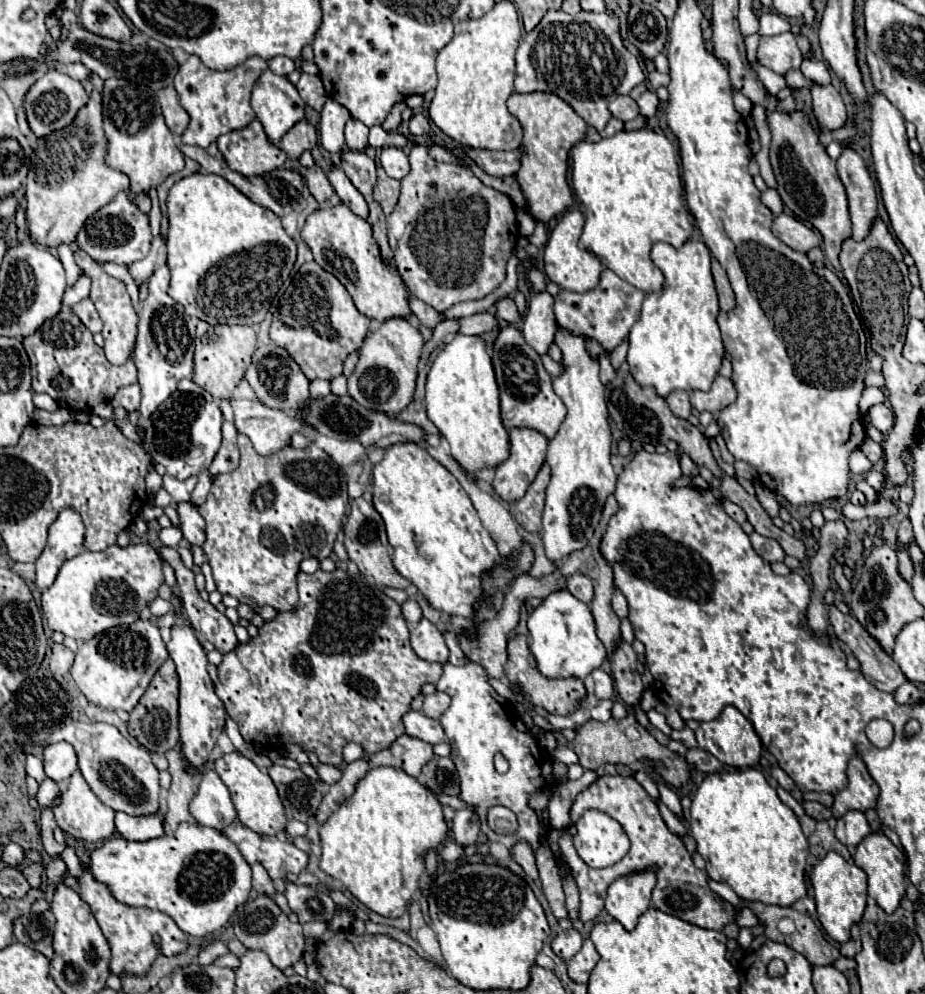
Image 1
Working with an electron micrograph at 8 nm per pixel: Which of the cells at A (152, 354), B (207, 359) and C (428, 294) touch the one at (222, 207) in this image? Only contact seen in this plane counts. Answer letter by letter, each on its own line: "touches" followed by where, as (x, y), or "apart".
A: touches (174, 298)
B: touches (225, 324)
C: apart

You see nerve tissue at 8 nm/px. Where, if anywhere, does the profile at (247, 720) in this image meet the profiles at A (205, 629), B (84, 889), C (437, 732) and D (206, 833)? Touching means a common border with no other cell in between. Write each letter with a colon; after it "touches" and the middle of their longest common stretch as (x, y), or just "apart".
A: touches (231, 649)
B: apart
C: touches (403, 721)
D: apart

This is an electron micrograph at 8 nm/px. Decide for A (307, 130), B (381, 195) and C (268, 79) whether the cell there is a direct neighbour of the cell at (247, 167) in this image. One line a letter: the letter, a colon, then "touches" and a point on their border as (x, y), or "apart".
A: touches (282, 150)
B: apart
C: touches (265, 132)

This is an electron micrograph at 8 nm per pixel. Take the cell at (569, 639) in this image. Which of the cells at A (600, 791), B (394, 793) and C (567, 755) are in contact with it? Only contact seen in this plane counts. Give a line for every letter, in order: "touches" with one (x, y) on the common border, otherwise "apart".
A: apart
B: apart
C: apart

